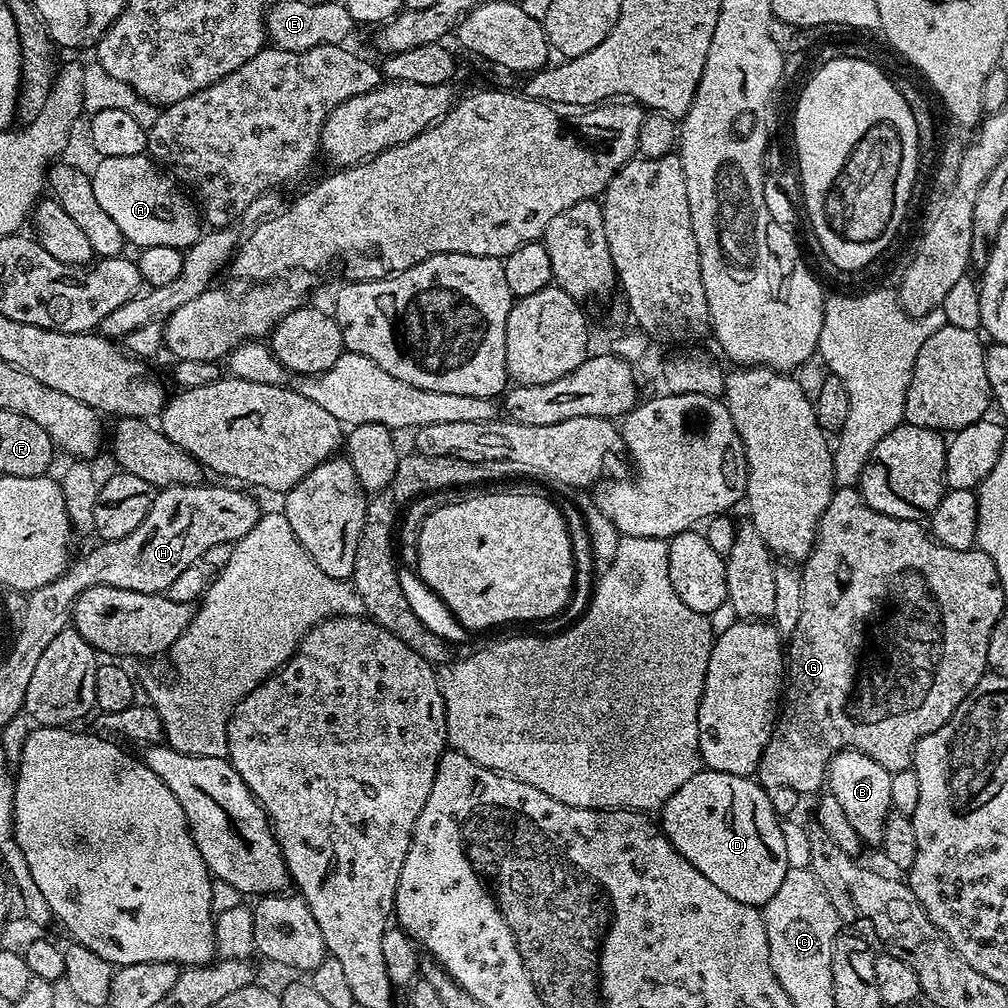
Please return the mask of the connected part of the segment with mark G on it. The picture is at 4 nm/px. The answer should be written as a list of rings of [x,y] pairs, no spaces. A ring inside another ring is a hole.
[[[837,487],[830,498],[830,506],[820,519],[816,531],[816,545],[807,560],[803,561],[800,572],[800,616],[796,619],[796,628],[790,637],[790,647],[786,652],[786,691],[782,696],[782,707],[778,714],[784,720],[804,720],[804,724],[812,724],[816,728],[816,720],[808,720],[808,716],[820,716],[820,724],[824,728],[816,728],[820,732],[820,740],[816,740],[816,732],[812,732],[812,744],[808,748],[800,748],[800,744],[792,744],[796,752],[820,752],[827,762],[844,748],[853,748],[878,762],[888,772],[901,772],[912,767],[913,747],[926,734],[934,734],[938,726],[942,726],[962,706],[964,698],[978,686],[989,667],[987,662],[987,646],[990,645],[990,634],[1000,617],[1005,615],[1004,600],[1006,593],[1002,590],[1002,582],[998,578],[998,570],[994,562],[979,550],[950,550],[950,546],[942,546],[932,538],[927,527],[923,528],[920,520],[899,520],[890,518],[878,510],[874,510],[860,496],[855,487]]]

